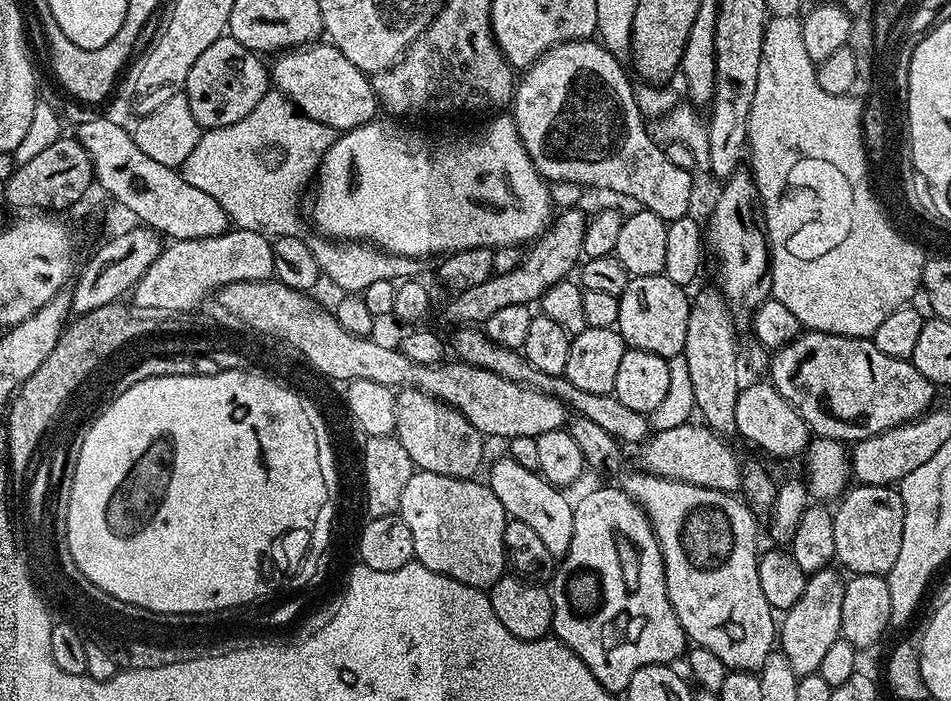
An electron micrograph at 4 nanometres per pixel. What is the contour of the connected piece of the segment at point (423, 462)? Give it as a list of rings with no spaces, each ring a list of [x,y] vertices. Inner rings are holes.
[[[410,388],[396,396],[395,438],[400,440],[419,471],[446,474],[450,478],[473,479],[484,460],[485,437],[458,410],[422,390]]]

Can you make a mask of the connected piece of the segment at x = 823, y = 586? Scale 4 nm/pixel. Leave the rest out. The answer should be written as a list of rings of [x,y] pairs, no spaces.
[[[835,567],[823,568],[820,572],[813,572],[807,577],[804,589],[800,592],[800,597],[792,604],[792,609],[785,614],[784,620],[778,624],[778,648],[784,653],[786,662],[796,671],[797,676],[811,676],[819,673],[822,666],[822,657],[827,653],[828,647],[833,642],[841,639],[840,627],[842,626],[842,598],[844,597],[845,577],[840,577],[841,573]]]

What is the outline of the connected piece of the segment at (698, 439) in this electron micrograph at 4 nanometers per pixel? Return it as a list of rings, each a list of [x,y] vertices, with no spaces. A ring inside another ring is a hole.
[[[689,422],[674,426],[674,430],[653,431],[648,439],[635,445],[636,460],[641,469],[656,476],[681,480],[694,486],[702,486],[719,492],[740,492],[742,459],[731,448],[729,441],[703,422]]]

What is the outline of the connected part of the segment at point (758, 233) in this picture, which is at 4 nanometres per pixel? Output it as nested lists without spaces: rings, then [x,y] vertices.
[[[738,170],[723,181],[720,197],[712,208],[712,217],[706,220],[706,236],[716,247],[720,258],[720,281],[718,287],[737,309],[753,310],[764,300],[769,299],[772,291],[770,275],[770,253],[768,232],[764,228],[764,209],[760,195],[748,170]]]

